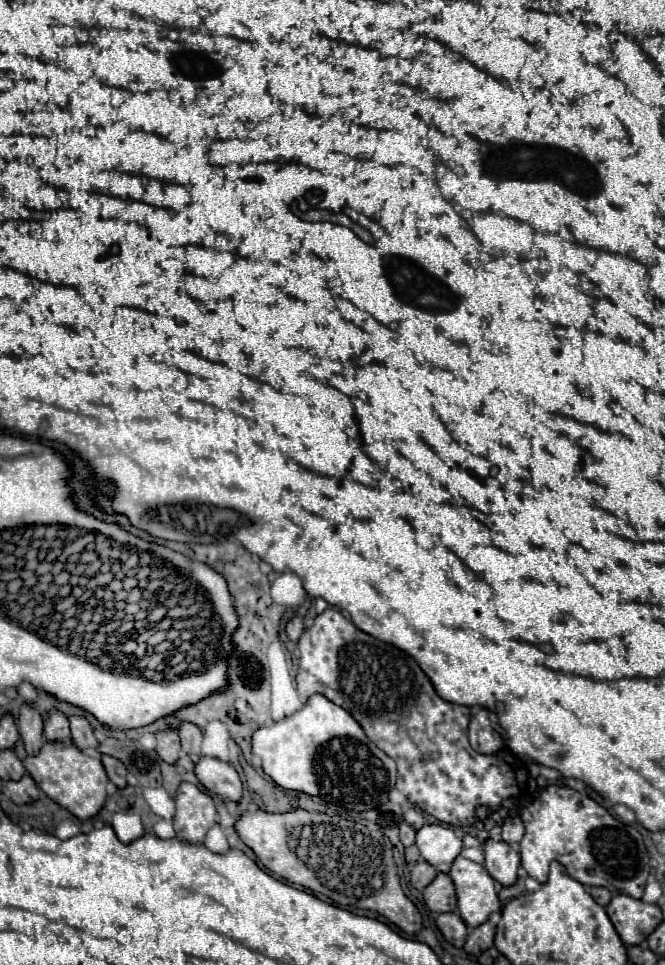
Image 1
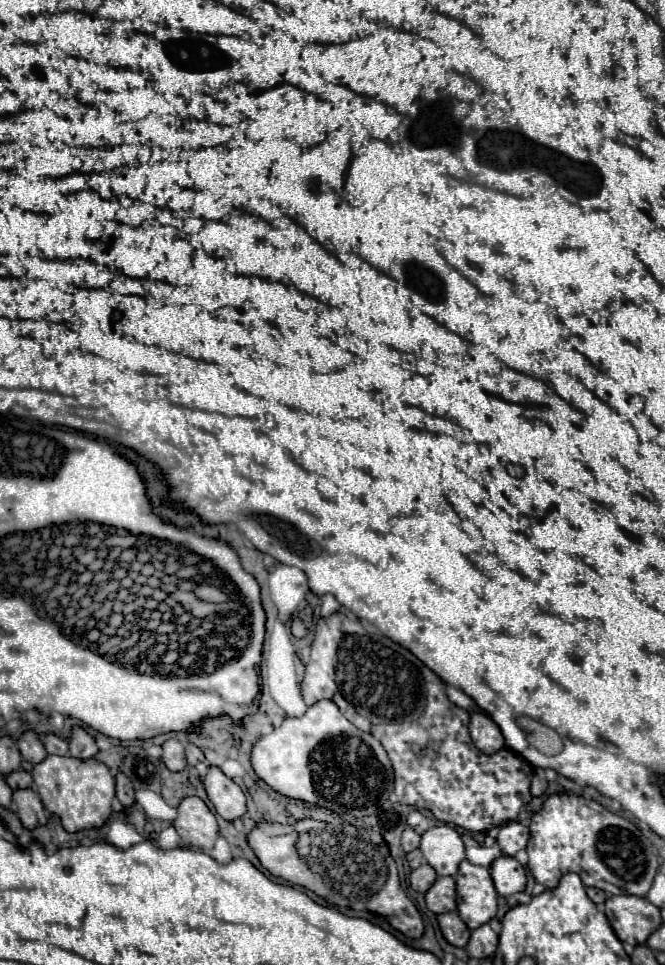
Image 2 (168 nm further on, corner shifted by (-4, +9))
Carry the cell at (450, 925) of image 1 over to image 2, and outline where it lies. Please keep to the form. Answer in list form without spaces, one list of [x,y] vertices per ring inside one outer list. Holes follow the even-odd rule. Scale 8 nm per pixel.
[[[443,913],[437,917],[439,921],[439,929],[443,933],[443,937],[455,945],[455,947],[465,947],[469,941],[471,931],[467,929],[467,925],[461,921],[461,917],[457,913]]]

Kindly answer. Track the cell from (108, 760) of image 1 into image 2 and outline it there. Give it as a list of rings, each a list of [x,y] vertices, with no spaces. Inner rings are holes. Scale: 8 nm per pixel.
[[[117,773],[115,781],[117,781],[117,799],[123,805],[123,809],[133,807],[133,803],[135,803],[135,791],[133,791],[131,781],[123,773]]]

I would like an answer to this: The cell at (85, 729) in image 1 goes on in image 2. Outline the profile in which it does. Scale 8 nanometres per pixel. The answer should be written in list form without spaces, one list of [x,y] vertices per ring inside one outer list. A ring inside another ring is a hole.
[[[75,727],[73,729],[73,735],[69,739],[69,753],[71,757],[77,757],[77,759],[93,759],[97,755],[97,745],[95,745],[95,739],[85,733],[81,727]]]

